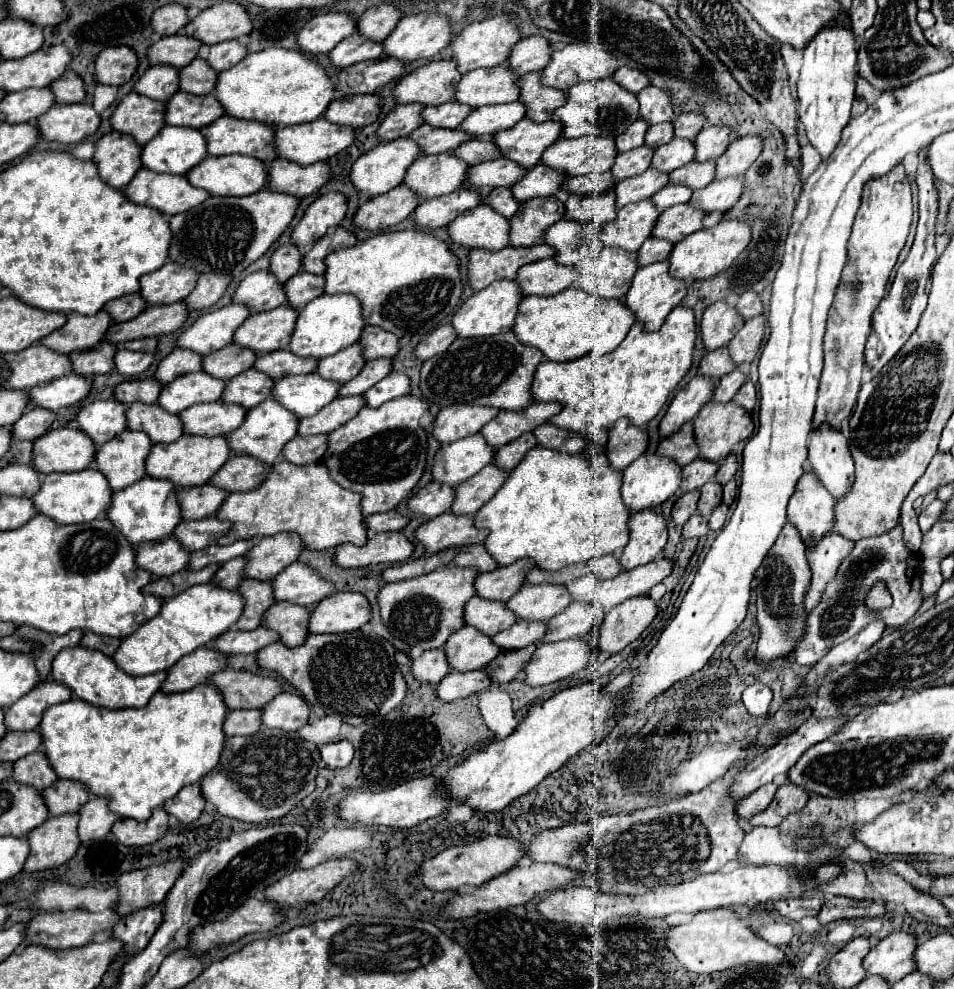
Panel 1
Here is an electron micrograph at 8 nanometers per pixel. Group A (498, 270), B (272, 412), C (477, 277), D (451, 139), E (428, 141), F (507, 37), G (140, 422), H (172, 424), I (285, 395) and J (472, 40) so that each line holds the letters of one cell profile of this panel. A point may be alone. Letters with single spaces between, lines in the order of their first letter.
A C
B
D E
F J
G H
I

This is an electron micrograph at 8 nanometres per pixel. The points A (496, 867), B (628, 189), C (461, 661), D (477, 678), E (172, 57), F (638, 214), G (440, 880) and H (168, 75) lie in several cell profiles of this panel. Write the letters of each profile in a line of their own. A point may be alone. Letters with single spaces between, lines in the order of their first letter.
A G
B
C
D
E
F
H

